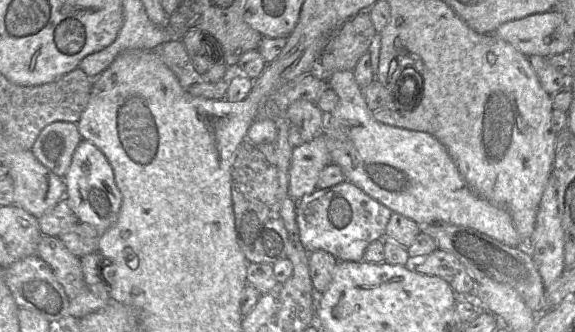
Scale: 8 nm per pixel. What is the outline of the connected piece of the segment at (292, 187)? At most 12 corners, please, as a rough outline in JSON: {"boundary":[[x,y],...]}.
{"boundary":[[324,134],[295,147],[289,195],[318,189],[331,156]]}

